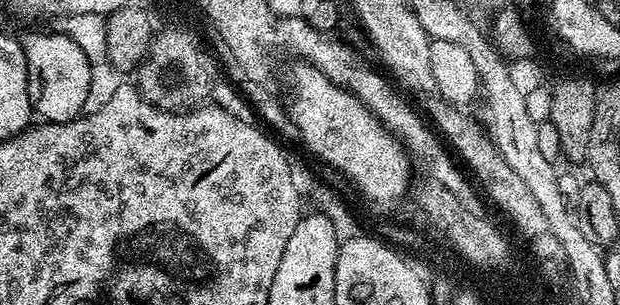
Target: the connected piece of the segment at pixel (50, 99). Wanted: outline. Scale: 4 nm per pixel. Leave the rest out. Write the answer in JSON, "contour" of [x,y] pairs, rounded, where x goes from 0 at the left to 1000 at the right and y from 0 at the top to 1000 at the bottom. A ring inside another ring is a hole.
{"contour":[[[66,102],[47,131],[39,131],[40,197],[44,200],[44,305],[55,367],[74,403],[106,403],[126,387],[139,361],[137,334],[144,325],[144,282],[150,272],[152,210],[144,203],[140,174],[115,134],[103,108],[90,115],[85,102]]]}

